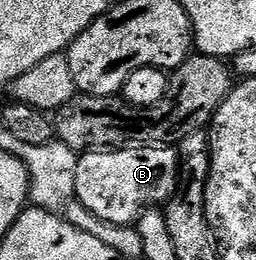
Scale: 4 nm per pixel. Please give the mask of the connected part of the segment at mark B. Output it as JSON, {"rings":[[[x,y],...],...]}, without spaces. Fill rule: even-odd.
{"rings":[[[172,145],[85,151],[77,161],[75,198],[106,223],[128,227],[149,209],[167,204],[176,191],[178,151]]]}

